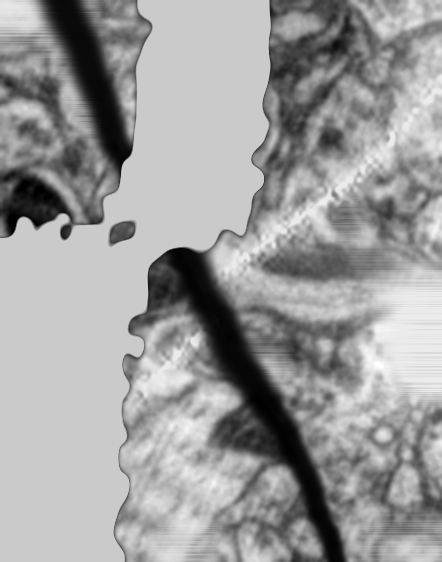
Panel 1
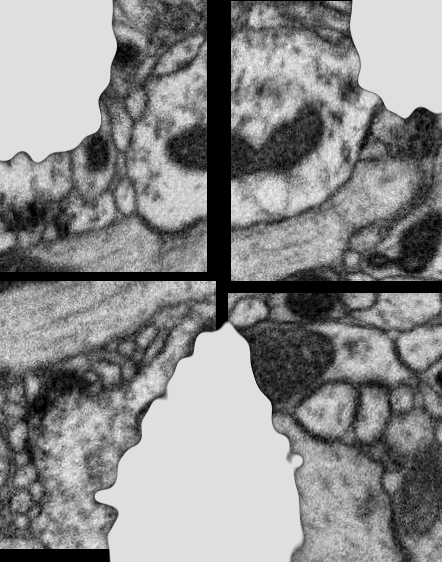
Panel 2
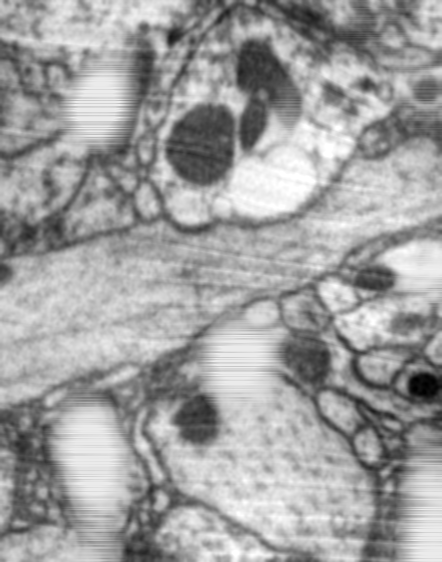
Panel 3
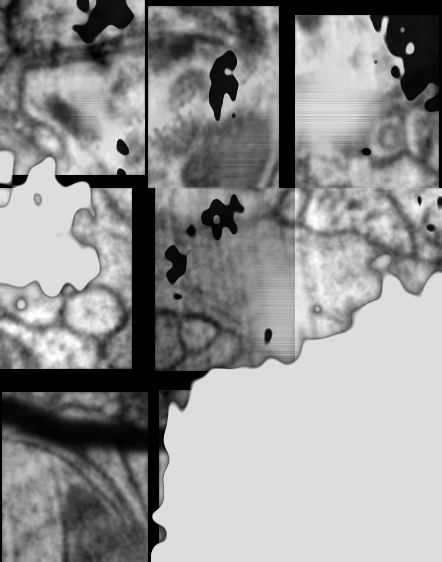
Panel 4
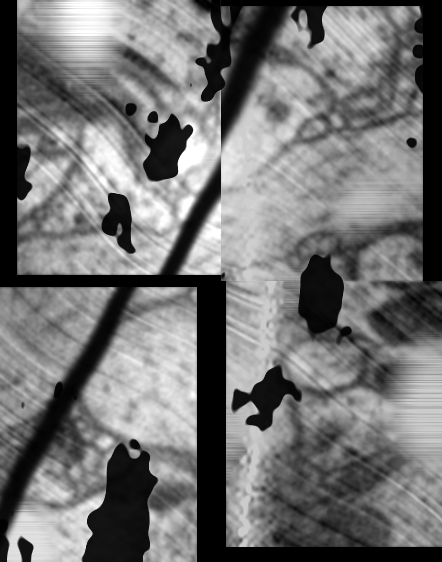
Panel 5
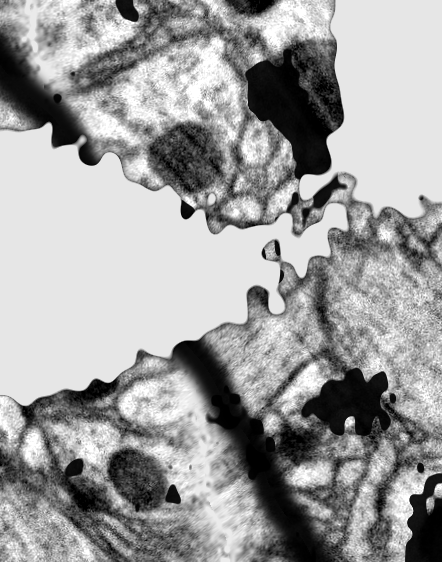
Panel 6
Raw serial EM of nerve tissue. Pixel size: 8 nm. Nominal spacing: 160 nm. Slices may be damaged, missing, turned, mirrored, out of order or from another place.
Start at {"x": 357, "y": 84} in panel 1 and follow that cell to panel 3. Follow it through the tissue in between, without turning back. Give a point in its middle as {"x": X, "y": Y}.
{"x": 25, "y": 120}

